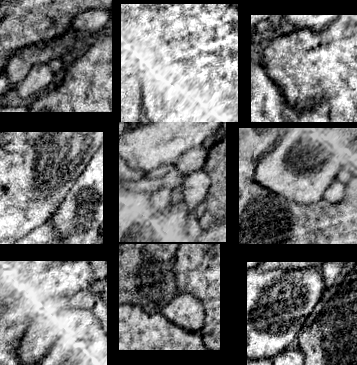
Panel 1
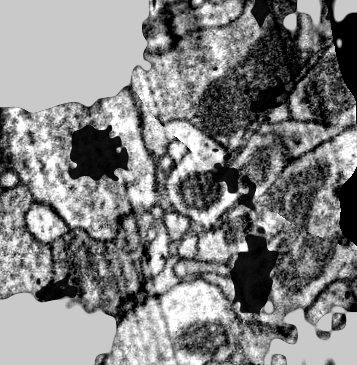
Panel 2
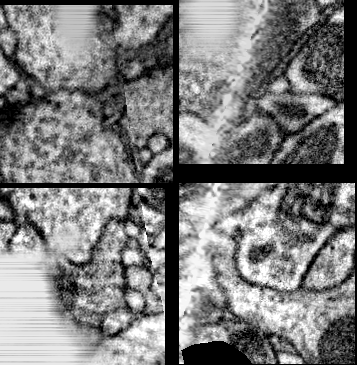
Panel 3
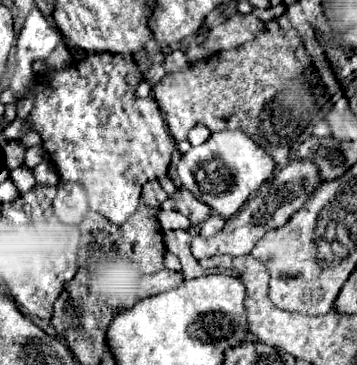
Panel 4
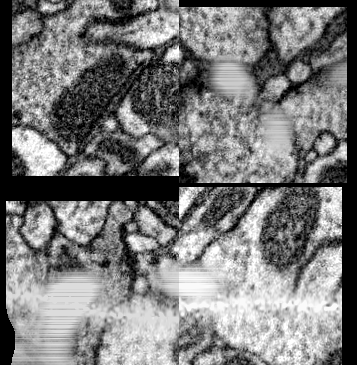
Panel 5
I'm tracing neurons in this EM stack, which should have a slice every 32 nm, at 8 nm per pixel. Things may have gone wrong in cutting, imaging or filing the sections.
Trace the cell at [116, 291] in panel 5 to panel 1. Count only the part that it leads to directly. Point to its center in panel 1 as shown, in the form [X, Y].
[135, 264]

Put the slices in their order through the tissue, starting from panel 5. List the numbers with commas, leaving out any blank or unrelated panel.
5, 4, 3, 2, 1

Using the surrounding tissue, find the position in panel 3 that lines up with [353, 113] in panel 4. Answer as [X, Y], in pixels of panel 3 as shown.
[308, 69]

